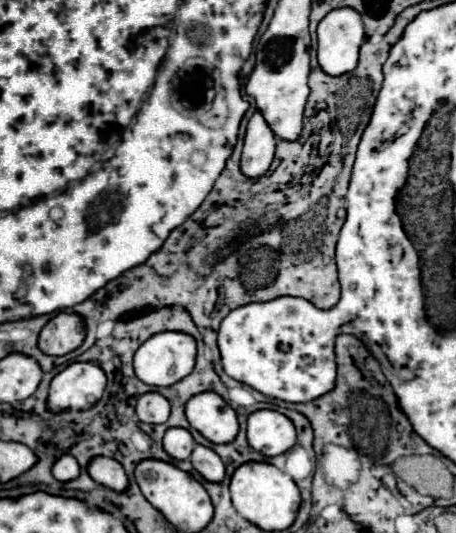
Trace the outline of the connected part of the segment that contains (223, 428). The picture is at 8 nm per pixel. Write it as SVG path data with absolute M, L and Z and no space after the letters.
M214 391L194 395L186 403L186 419L212 443L230 443L239 432L234 409Z

